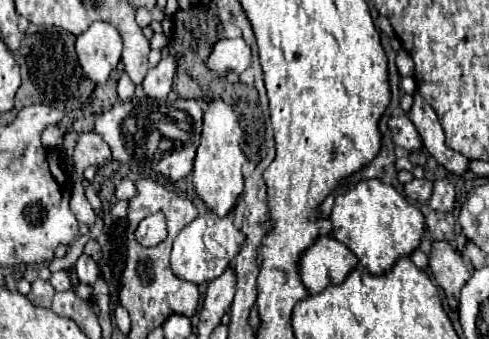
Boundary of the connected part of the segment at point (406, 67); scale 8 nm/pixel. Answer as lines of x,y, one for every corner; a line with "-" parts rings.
399,48
397,52
397,70
401,76
411,76
413,74
413,60
405,48

